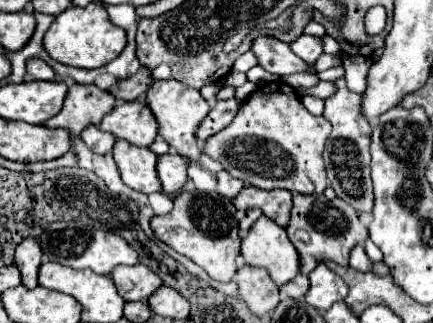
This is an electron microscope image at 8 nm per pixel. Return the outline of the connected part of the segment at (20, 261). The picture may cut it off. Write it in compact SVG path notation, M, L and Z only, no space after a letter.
M34 237L24 239L16 247L16 267L22 275L22 285L34 289L38 285L38 269L42 265L42 249Z

